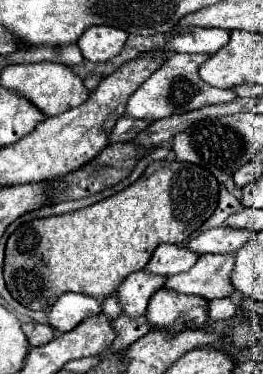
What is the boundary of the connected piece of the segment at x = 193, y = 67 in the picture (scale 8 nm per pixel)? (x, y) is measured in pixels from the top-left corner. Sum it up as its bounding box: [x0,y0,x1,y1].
[124,54,238,122]

